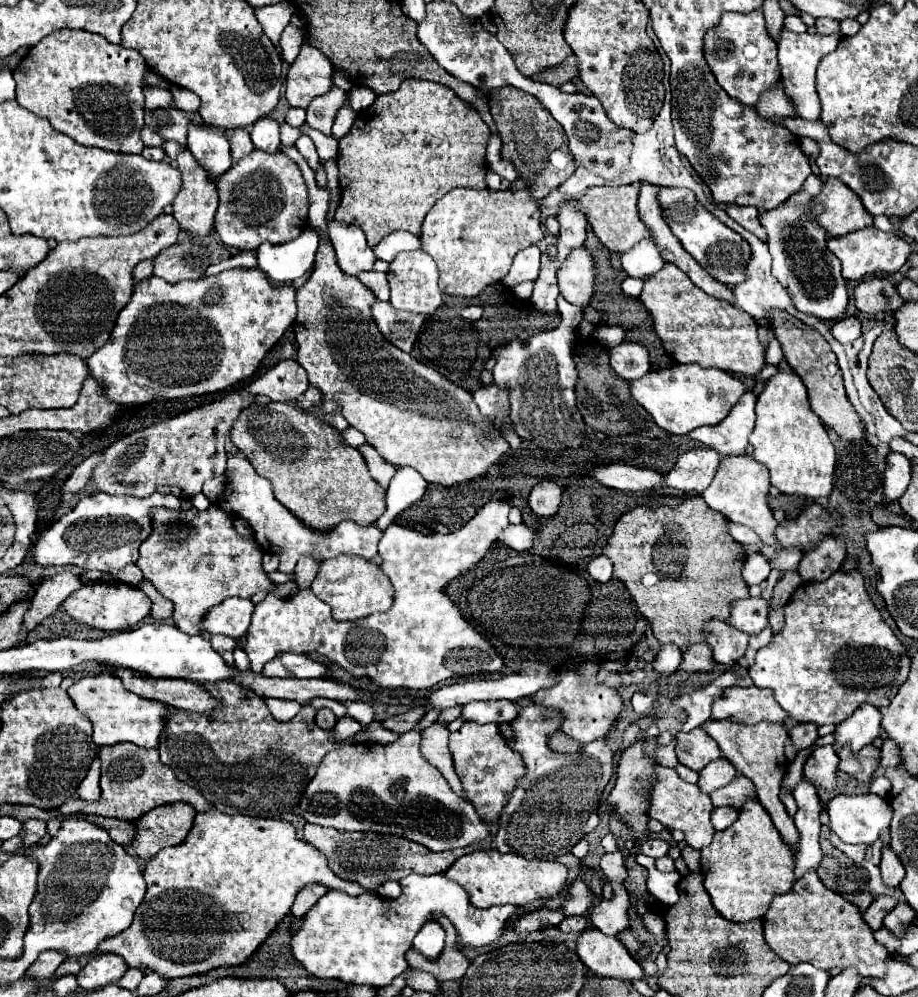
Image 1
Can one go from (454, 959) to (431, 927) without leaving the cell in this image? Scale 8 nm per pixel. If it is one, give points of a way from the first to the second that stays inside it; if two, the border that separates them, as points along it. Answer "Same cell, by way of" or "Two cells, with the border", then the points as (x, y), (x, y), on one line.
Two cells, with the border (412, 948), (422, 953), (423, 957), (426, 957), (428, 960), (439, 958), (445, 947), (445, 930), (439, 922), (433, 919)

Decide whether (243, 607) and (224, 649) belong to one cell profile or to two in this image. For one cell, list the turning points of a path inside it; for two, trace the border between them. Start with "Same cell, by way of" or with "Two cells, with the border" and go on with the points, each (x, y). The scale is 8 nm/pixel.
Two cells, with the border (209, 636), (223, 634), (227, 637), (235, 638), (237, 641)

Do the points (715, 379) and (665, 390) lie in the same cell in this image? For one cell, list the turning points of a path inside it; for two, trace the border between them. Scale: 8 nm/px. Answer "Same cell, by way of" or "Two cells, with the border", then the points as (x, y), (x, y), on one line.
Same cell, by way of (694, 383)

